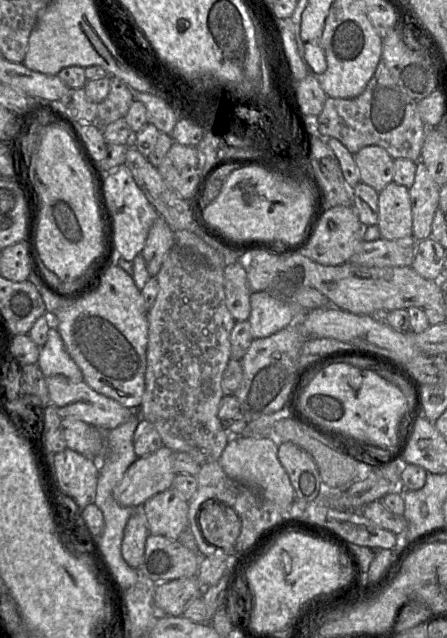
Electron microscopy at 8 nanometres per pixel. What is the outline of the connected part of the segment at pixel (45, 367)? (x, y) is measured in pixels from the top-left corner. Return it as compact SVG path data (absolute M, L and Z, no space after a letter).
M52 323L47 341L40 347L38 367L45 377L63 375L73 382L82 382L83 375L76 363L66 352L61 336Z

